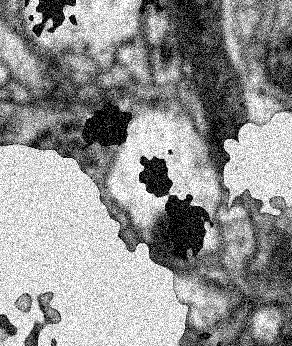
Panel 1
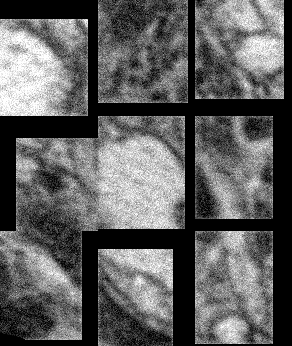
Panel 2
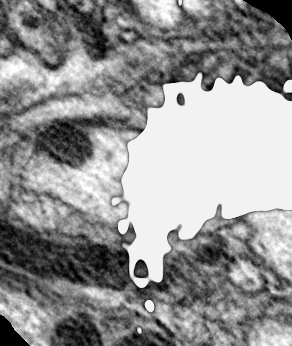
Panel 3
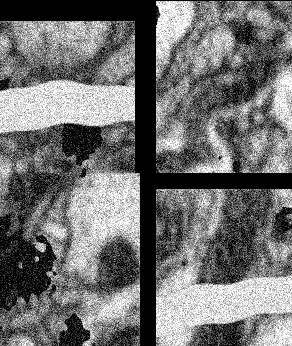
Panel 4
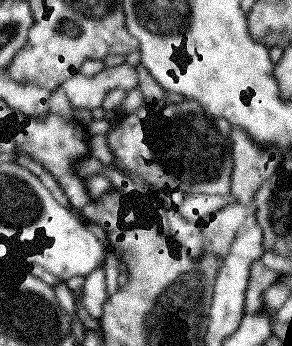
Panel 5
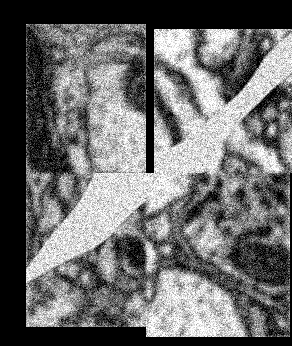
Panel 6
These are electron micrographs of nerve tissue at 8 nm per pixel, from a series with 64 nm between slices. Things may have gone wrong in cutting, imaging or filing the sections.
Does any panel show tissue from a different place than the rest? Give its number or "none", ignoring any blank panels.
5

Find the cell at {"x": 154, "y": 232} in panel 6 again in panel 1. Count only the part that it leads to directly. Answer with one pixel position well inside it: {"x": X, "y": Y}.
{"x": 123, "y": 102}

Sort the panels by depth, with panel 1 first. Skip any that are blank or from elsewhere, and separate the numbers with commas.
1, 4, 2, 3, 6

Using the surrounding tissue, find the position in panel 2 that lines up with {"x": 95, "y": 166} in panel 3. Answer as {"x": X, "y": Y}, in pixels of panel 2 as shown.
{"x": 170, "y": 208}

